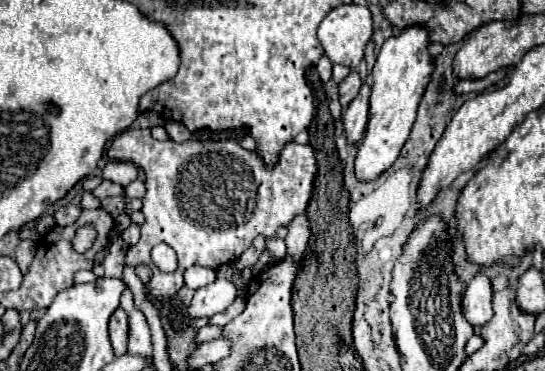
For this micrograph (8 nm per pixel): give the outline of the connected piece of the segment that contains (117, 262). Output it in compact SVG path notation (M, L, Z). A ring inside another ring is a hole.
M119 236L115 242L109 244L107 256L105 256L105 262L103 262L103 268L105 268L105 274L107 274L107 276L117 276L117 278L121 278L127 248L129 248L129 246L123 242L121 236Z

